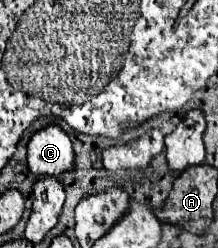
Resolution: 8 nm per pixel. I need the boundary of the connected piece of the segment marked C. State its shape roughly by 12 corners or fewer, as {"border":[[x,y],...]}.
{"border":[[60,126],[28,142],[30,172],[60,176],[76,168],[72,142]]}

